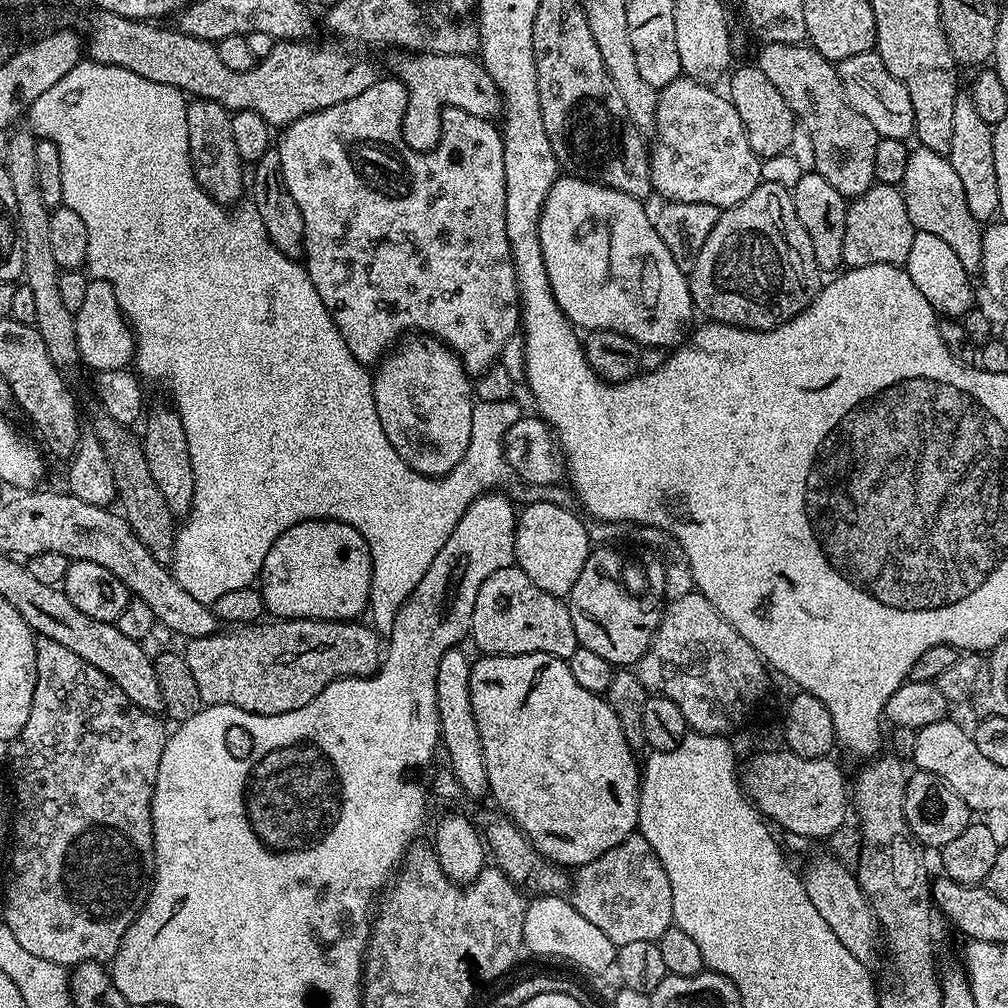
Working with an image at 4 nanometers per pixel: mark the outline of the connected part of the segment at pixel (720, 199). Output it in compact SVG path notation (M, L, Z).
M681 74L674 82L659 89L656 98L656 141L651 141L648 165L655 195L665 196L671 202L706 202L721 210L733 208L738 202L750 198L754 190L762 183L760 178L761 157L750 150L750 138L738 118L738 110L732 105L723 91L715 92L715 87L705 81L693 80Z

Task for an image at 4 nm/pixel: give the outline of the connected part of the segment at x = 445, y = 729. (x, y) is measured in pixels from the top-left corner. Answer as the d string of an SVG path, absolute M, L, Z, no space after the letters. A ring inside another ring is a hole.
M459 647L446 650L442 662L438 662L436 675L436 709L440 719L442 752L448 755L447 767L452 770L462 790L469 797L488 792L486 758L482 754L482 734L478 734L478 722L474 722L474 706L470 706L470 670L472 660Z

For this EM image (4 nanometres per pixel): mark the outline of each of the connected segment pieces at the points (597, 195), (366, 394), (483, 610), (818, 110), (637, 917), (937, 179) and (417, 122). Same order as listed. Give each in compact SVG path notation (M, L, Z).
M579 174L557 175L554 186L544 203L542 218L540 219L542 258L546 266L548 285L552 287L552 291L556 294L558 306L564 311L565 318L577 329L614 330L623 336L629 336L635 344L641 345L645 349L668 348L667 350L672 350L685 343L686 332L684 336L683 328L687 326L688 319L694 316L692 295L688 289L688 276L686 275L685 269L680 268L678 262L674 262L670 250L666 250L666 242L662 242L662 238L658 234L653 217L650 215L650 212L648 216L647 210L640 204L643 203L635 196L622 194L618 190L608 188L605 184L598 184L596 181L589 180Z
M85 59L76 64L74 70L58 82L58 86L50 86L50 90L33 102L26 113L26 120L32 123L31 131L39 139L49 140L58 146L58 154L62 158L63 207L74 210L82 218L89 234L85 258L87 275L112 285L114 298L118 298L118 306L132 329L136 342L134 368L139 379L144 382L149 380L152 384L168 384L172 391L171 403L186 430L190 462L194 466L194 498L191 510L183 517L176 533L174 558L170 565L172 577L178 586L182 586L182 590L198 598L198 602L210 606L230 590L253 587L266 562L266 554L270 554L270 546L274 546L276 539L290 530L290 526L307 520L337 520L346 526L354 526L368 544L372 555L372 593L368 595L366 612L369 617L372 615L371 627L381 634L391 633L398 610L402 610L410 594L414 594L418 582L426 578L430 562L438 558L438 550L442 549L467 507L474 502L472 482L462 482L466 472L459 472L457 468L452 471L456 480L448 480L444 476L424 476L414 471L400 457L398 450L390 446L390 438L386 438L386 430L382 430L382 422L378 419L378 406L374 406L369 369L359 364L354 354L350 354L350 346L342 342L342 334L338 334L334 318L330 318L326 306L322 306L322 298L318 298L318 290L314 290L314 282L310 282L307 267L300 260L291 260L279 252L274 242L270 242L255 204L248 202L245 208L227 208L210 198L210 194L206 194L196 181L188 149L187 109L185 93L174 86L150 82L150 78L138 78L138 74L122 66Z
M515 566L500 569L482 582L474 602L470 640L489 656L541 652L568 661L578 647L567 603L561 597L546 594L546 590L538 590L522 569Z
M768 42L768 45L754 57L756 67L774 82L778 94L786 98L790 110L798 124L806 128L814 145L815 172L822 174L838 194L845 198L861 196L866 189L877 183L875 172L875 152L881 136L874 126L850 106L842 90L842 82L837 65L827 60L818 50L807 43L786 44Z
M639 834L626 837L594 862L575 869L570 880L572 905L617 946L626 942L659 942L673 927L670 878L654 854L650 842Z
M913 147L908 154L902 191L906 214L910 214L910 222L917 232L935 234L937 238L942 238L942 242L946 242L946 246L958 254L958 262L962 262L964 269L969 274L975 273L982 262L984 228L981 221L975 220L970 214L962 182L948 157L940 156L929 148Z
M397 51L395 75L404 83L408 101L400 127L406 146L415 152L430 152L440 139L440 114L443 109L466 110L483 120L492 120L502 112L502 97L494 78L475 55L430 54L429 52Z

